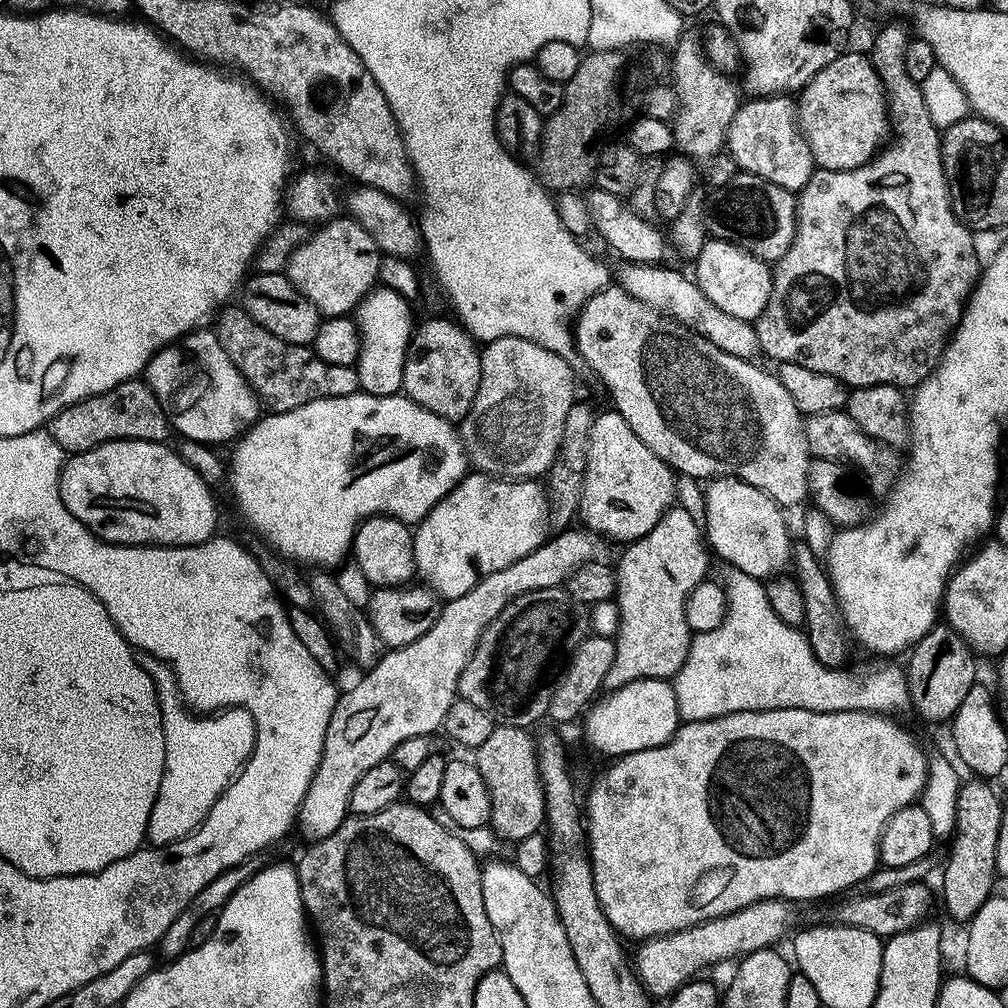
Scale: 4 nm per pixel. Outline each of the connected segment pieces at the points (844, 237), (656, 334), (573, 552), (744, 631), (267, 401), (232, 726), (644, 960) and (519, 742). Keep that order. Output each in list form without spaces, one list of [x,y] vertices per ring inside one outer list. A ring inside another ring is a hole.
[[[888,22],[888,25],[873,38],[872,52],[870,51],[872,65],[884,87],[892,145],[890,140],[887,147],[877,152],[867,164],[858,166],[854,170],[813,171],[806,186],[798,193],[796,233],[792,238],[792,245],[790,250],[786,250],[786,254],[782,254],[780,260],[775,261],[771,269],[772,289],[769,292],[769,300],[760,316],[754,321],[759,351],[763,355],[768,355],[770,359],[780,364],[798,362],[798,366],[818,370],[818,374],[830,374],[830,378],[838,378],[849,389],[889,384],[901,390],[912,390],[916,385],[921,384],[936,369],[936,363],[940,361],[940,356],[944,352],[944,345],[948,343],[952,333],[961,323],[968,297],[971,296],[982,271],[982,266],[974,254],[974,233],[954,214],[952,204],[948,201],[948,184],[944,180],[944,167],[940,157],[942,132],[930,118],[930,110],[926,110],[923,87],[915,84],[910,74],[906,74],[904,50],[910,39],[910,32],[907,27],[904,29],[900,24],[903,23]]]
[[[619,286],[603,288],[584,303],[584,307],[580,309],[574,320],[574,348],[578,356],[580,352],[581,358],[592,367],[593,374],[604,383],[605,390],[612,395],[611,407],[620,412],[622,418],[626,418],[626,422],[630,422],[630,430],[634,430],[634,434],[638,434],[638,438],[642,438],[642,442],[646,442],[646,446],[650,446],[650,450],[654,450],[654,454],[658,454],[662,462],[671,466],[673,473],[681,477],[682,475],[693,476],[701,482],[707,482],[718,476],[732,476],[750,486],[758,486],[758,490],[762,490],[775,504],[789,506],[805,503],[808,496],[810,463],[808,443],[804,434],[805,417],[798,410],[798,406],[794,406],[790,394],[786,394],[782,382],[778,382],[778,378],[771,371],[767,372],[766,369],[759,368],[751,359],[734,357],[733,354],[719,349],[702,334],[695,333],[681,321],[675,321],[674,318],[664,316],[662,312],[644,305],[638,298],[631,297]]]
[[[580,526],[549,535],[543,544],[526,554],[526,558],[518,558],[518,562],[506,566],[506,570],[494,570],[477,581],[475,586],[461,597],[449,599],[441,607],[440,617],[434,622],[434,626],[430,626],[430,630],[426,630],[422,638],[410,642],[410,646],[387,649],[380,661],[373,668],[367,669],[362,675],[364,677],[353,688],[348,688],[345,692],[343,689],[337,695],[336,705],[330,714],[330,726],[326,726],[326,738],[322,742],[322,758],[314,770],[314,778],[298,809],[298,828],[300,824],[300,832],[308,842],[324,840],[330,834],[334,834],[338,826],[342,826],[344,819],[350,815],[350,794],[354,794],[354,786],[358,786],[358,778],[362,778],[366,770],[389,759],[400,742],[416,735],[431,736],[443,725],[446,710],[450,710],[450,706],[458,698],[460,675],[466,662],[470,662],[470,654],[474,654],[486,626],[490,626],[490,622],[494,622],[494,618],[502,614],[506,605],[527,592],[561,587],[568,576],[574,570],[578,570],[578,566],[601,555],[600,544],[601,537]]]
[[[732,570],[729,573],[729,576],[722,580],[727,604],[724,621],[712,632],[697,632],[693,635],[692,645],[686,654],[686,662],[676,671],[676,675],[671,681],[672,689],[676,692],[676,697],[678,698],[681,721],[709,720],[715,716],[725,716],[735,712],[761,712],[771,708],[801,708],[802,710],[814,710],[815,712],[879,712],[881,714],[890,714],[895,712],[894,710],[904,712],[911,709],[912,699],[908,693],[908,674],[901,665],[899,668],[898,665],[894,664],[896,663],[895,661],[884,660],[876,662],[880,664],[866,664],[862,668],[854,669],[853,672],[847,672],[848,668],[844,666],[837,669],[828,668],[815,657],[807,635],[800,628],[792,628],[786,622],[782,622],[782,618],[778,618],[778,614],[774,614],[774,610],[770,607],[770,602],[766,598],[764,580],[754,578],[745,572]]]
[[[225,306],[220,309],[214,320],[214,331],[222,350],[230,354],[230,362],[242,374],[242,378],[252,388],[257,401],[264,404],[269,413],[298,410],[310,402],[322,398],[346,398],[360,391],[360,375],[353,366],[333,366],[331,362],[322,362],[318,354],[307,344],[282,342],[270,334],[243,306]]]
[[[136,652],[136,661],[142,670],[146,670],[146,674],[150,674],[150,678],[156,683],[156,697],[160,703],[160,713],[162,714],[162,730],[164,731],[164,773],[162,774],[162,782],[158,786],[158,798],[154,798],[154,810],[150,810],[150,822],[148,823],[147,843],[152,846],[163,846],[173,844],[175,840],[182,840],[185,836],[192,835],[200,824],[206,818],[206,814],[214,806],[214,802],[223,794],[225,788],[236,779],[239,771],[243,768],[244,763],[248,760],[248,756],[254,750],[254,742],[256,741],[256,723],[250,714],[250,710],[244,708],[226,708],[217,711],[215,714],[197,714],[193,709],[189,708],[187,703],[182,699],[180,689],[176,686],[176,675],[172,672],[172,668],[164,660],[159,660],[154,654],[149,652]]]
[[[781,899],[759,900],[737,912],[731,912],[677,932],[667,932],[665,936],[653,936],[652,939],[643,941],[637,947],[640,949],[636,952],[636,960],[634,956],[634,971],[649,997],[671,997],[672,993],[677,992],[683,984],[688,983],[697,974],[703,973],[700,971],[710,967],[711,964],[720,964],[723,960],[734,959],[733,961],[735,961],[737,958],[746,957],[752,952],[779,945],[779,940],[784,936],[784,927],[792,920],[792,908],[791,903]]]
[[[504,722],[493,727],[490,738],[474,750],[474,763],[488,787],[493,828],[504,840],[517,842],[545,827],[544,792],[536,775],[536,740],[527,728]]]

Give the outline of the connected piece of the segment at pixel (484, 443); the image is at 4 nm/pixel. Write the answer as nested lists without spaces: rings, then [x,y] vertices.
[[[501,335],[497,340],[489,340],[483,345],[480,354],[482,374],[480,375],[478,394],[474,394],[474,406],[470,406],[470,410],[458,424],[460,441],[464,444],[464,452],[468,455],[468,463],[477,473],[499,477],[502,480],[535,480],[548,473],[554,458],[558,454],[558,442],[562,442],[562,426],[566,422],[566,414],[570,414],[570,406],[577,399],[576,376],[572,373],[572,368],[568,363],[569,361],[565,357],[559,356],[557,352],[551,352],[543,343],[536,340],[527,340],[524,336]]]

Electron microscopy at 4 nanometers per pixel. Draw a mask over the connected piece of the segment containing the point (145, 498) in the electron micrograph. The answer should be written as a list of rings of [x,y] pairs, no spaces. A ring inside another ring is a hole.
[[[115,440],[114,442],[106,442],[94,450],[75,453],[65,463],[64,469],[60,471],[60,493],[66,510],[70,510],[70,514],[74,514],[74,518],[78,518],[78,522],[85,524],[98,539],[106,541],[107,544],[135,544],[158,548],[185,548],[195,544],[205,544],[218,532],[218,528],[216,528],[216,500],[212,497],[215,496],[213,489],[209,488],[206,481],[180,457],[180,453],[175,447],[168,447],[167,443],[155,444],[141,440]]]

